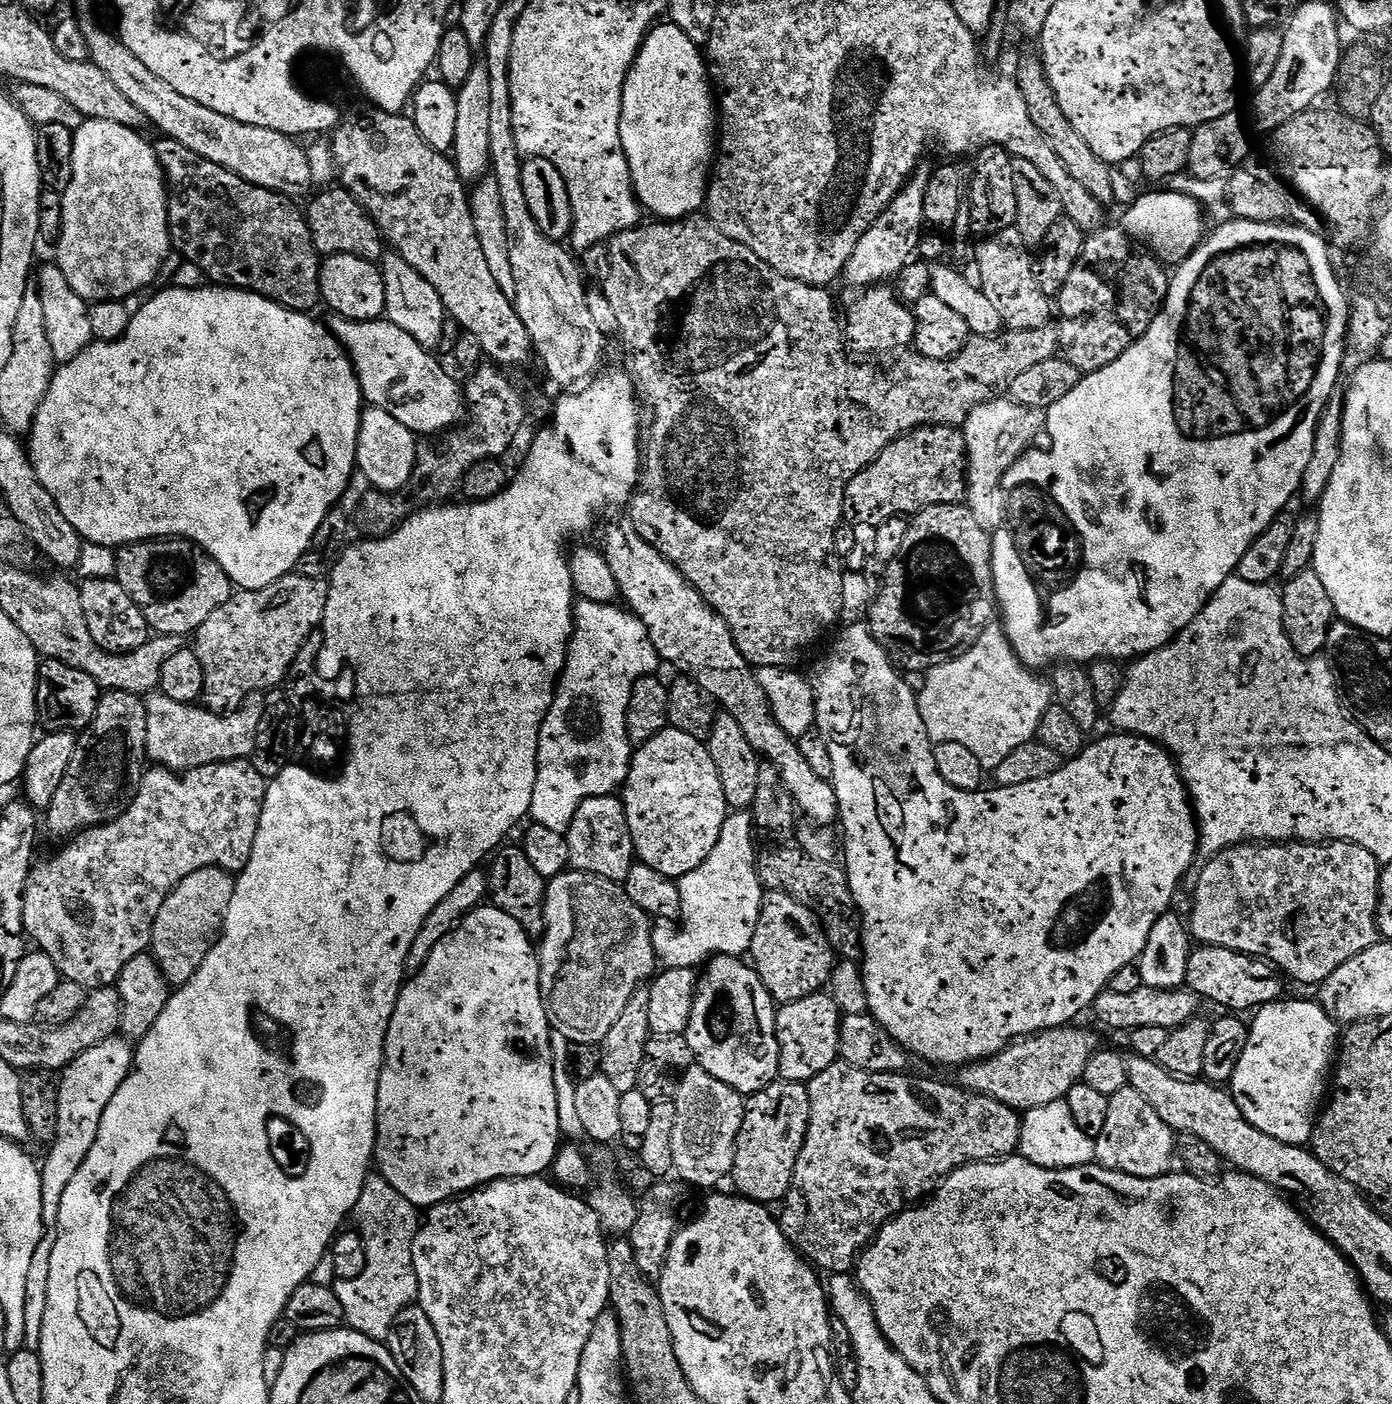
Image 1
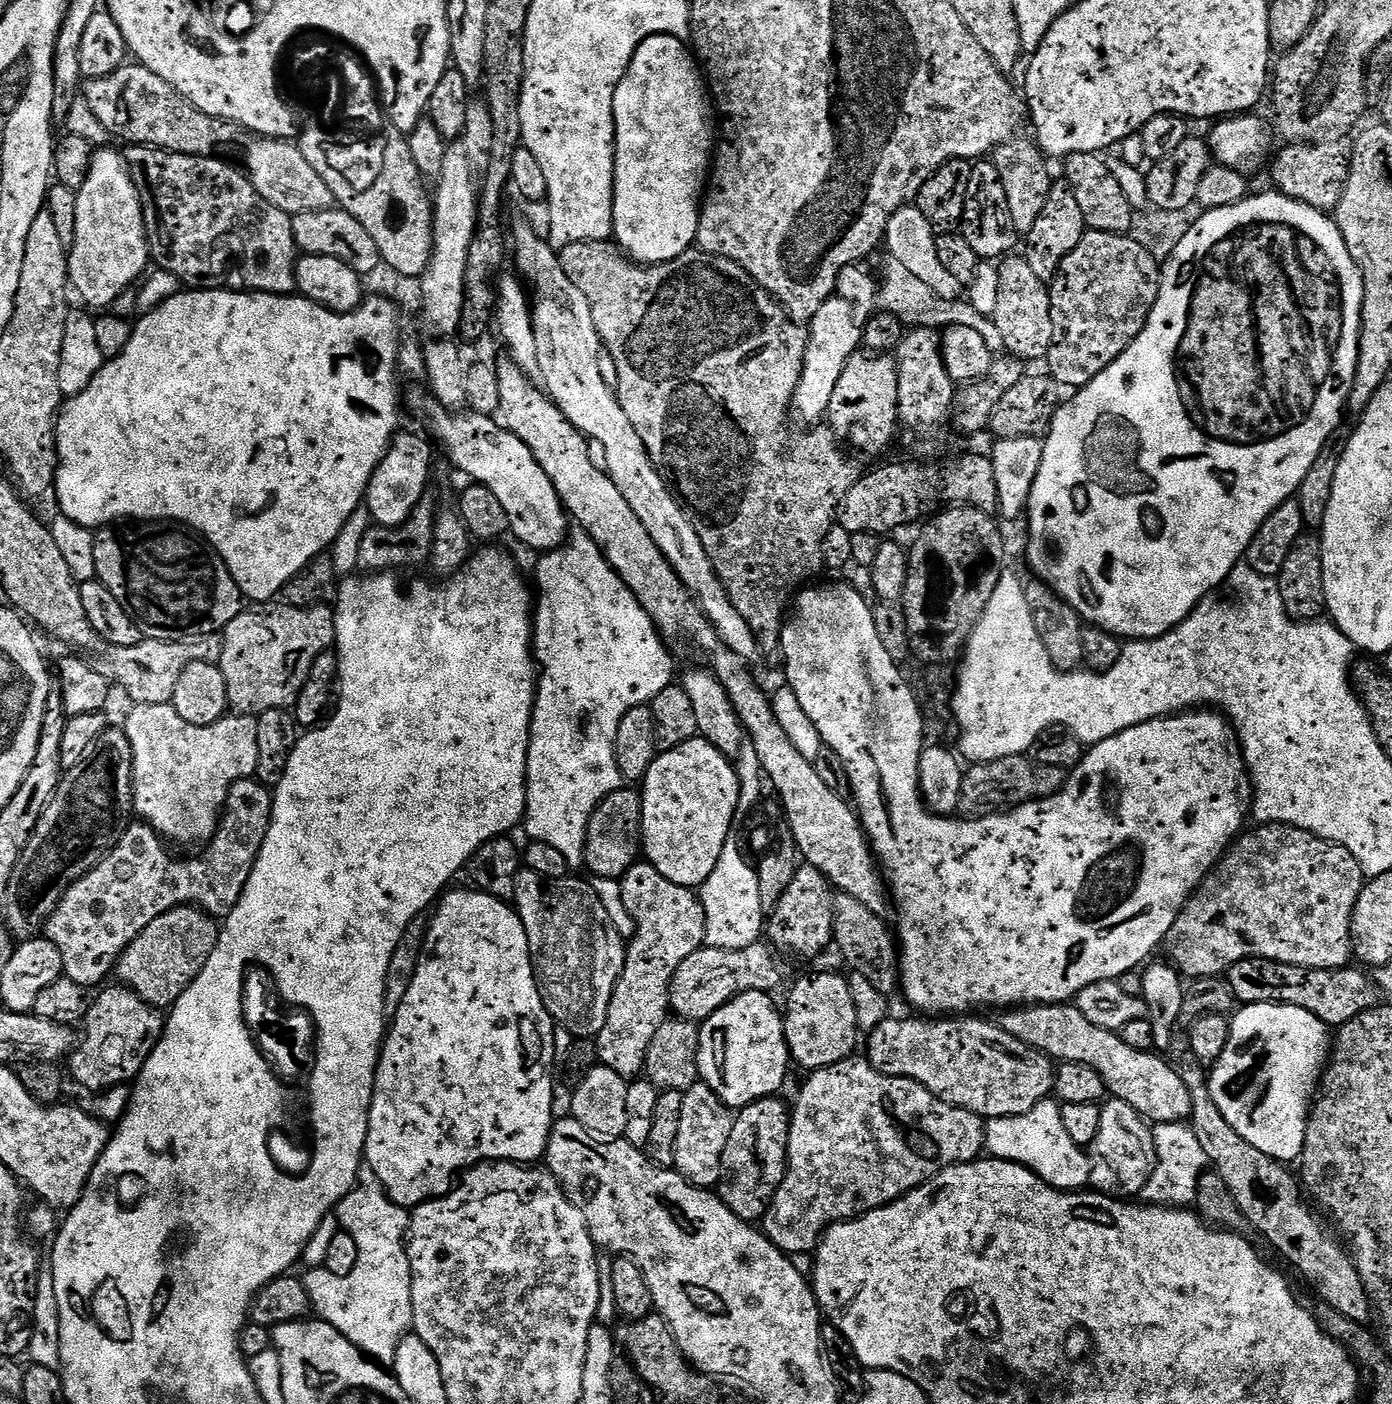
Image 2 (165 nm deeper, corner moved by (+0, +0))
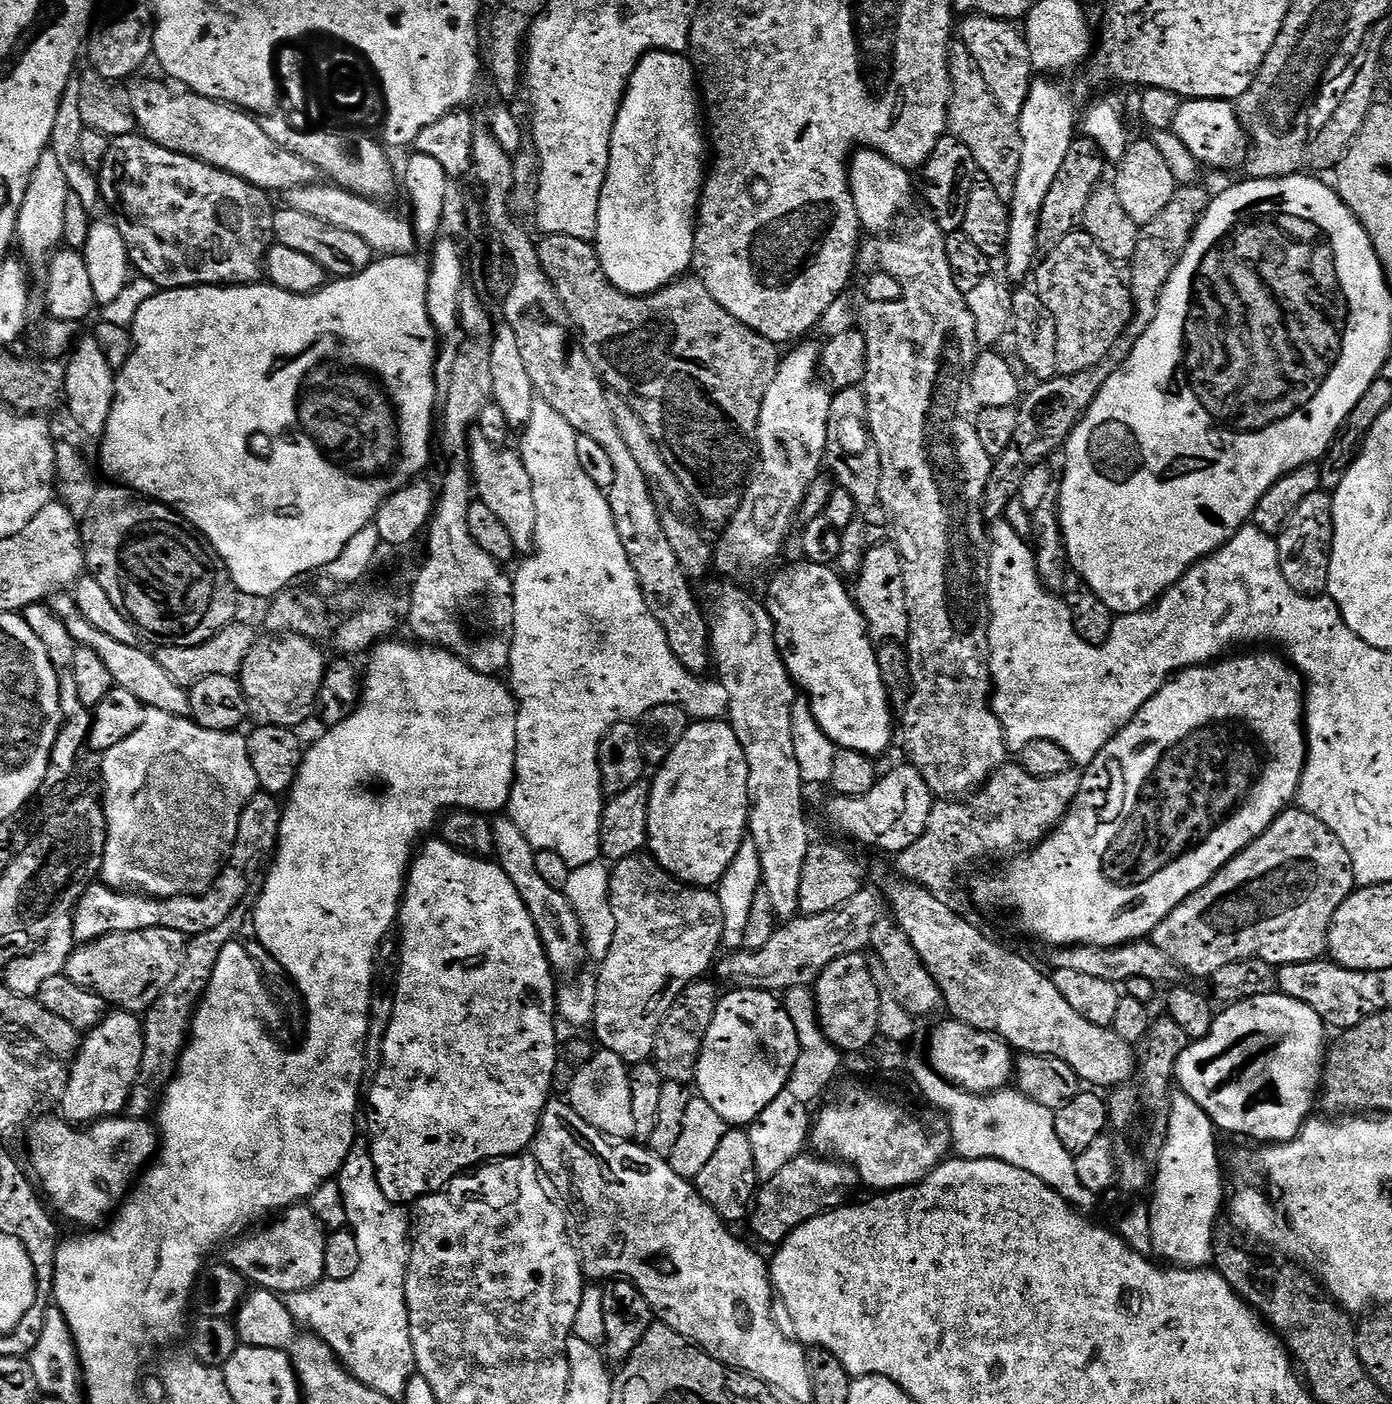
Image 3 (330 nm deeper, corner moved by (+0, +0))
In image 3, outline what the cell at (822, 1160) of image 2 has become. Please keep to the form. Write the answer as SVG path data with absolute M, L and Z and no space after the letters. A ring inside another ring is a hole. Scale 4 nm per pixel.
M819 1154L808 1155L794 1157L774 1178L759 1185L754 1207L750 1212L750 1225L752 1224L753 1234L772 1244L771 1246L783 1244L794 1229L810 1222L810 1218L841 1207L851 1197L848 1195L858 1188L855 1168L835 1158L825 1158Z

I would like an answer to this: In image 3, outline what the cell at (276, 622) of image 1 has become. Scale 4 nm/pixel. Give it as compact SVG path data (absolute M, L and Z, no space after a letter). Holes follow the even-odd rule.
M277 635L275 638L264 639L257 642L254 650L250 650L250 654L240 671L239 682L244 688L251 711L255 715L257 712L263 723L293 730L299 729L299 724L306 723L311 716L314 716L318 708L320 687L322 686L322 678L326 667L326 659L324 660L323 654L320 653L321 645L301 636Z

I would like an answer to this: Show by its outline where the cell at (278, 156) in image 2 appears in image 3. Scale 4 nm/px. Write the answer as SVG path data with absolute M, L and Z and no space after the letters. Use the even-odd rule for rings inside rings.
M323 183L292 188L286 193L287 207L302 210L302 214L322 218L322 222L330 222L330 226L338 226L341 230L355 234L357 238L362 238L362 242L366 242L366 246L372 248L373 253L384 256L406 256L417 251L416 230L407 219L404 221L402 217L395 216L388 209L382 208L382 204L377 201L367 200L364 196L346 191L345 188Z

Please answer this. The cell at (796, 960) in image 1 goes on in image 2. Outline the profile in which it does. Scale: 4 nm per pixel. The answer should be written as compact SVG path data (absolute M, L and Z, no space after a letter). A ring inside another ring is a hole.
M807 863L800 866L776 908L767 917L766 936L771 947L781 953L784 951L793 952L796 956L816 956L827 944L831 945L834 926L833 899L833 885L828 883L825 876Z

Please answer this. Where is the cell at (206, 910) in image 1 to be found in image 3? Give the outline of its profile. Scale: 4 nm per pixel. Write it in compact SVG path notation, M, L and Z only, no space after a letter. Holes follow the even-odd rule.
M147 928L146 930L134 930L122 934L110 934L98 938L90 944L77 947L68 959L68 965L63 970L63 975L70 978L70 982L78 982L78 986L89 988L101 996L109 1006L121 1012L135 1012L143 1014L148 1011L154 1002L178 978L178 970L182 970L184 951L188 949L188 940L178 930L169 928Z

